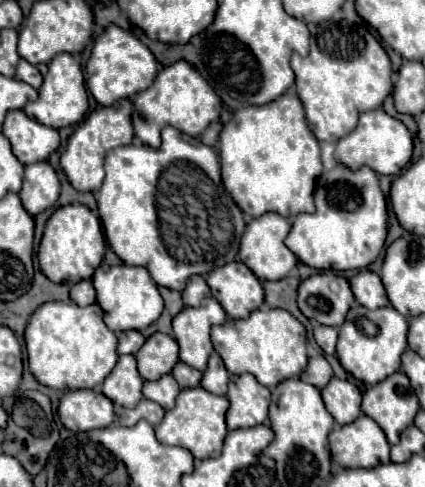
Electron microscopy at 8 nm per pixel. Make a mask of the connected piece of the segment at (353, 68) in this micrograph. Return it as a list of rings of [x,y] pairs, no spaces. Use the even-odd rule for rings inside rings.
[[[324,22],[310,24],[310,54],[300,56],[292,54],[290,66],[296,74],[296,94],[304,104],[306,120],[310,130],[318,140],[338,142],[358,124],[358,116],[368,110],[376,110],[382,106],[384,98],[392,92],[392,64],[386,50],[380,42],[370,34],[366,24],[344,24],[340,22]]]

